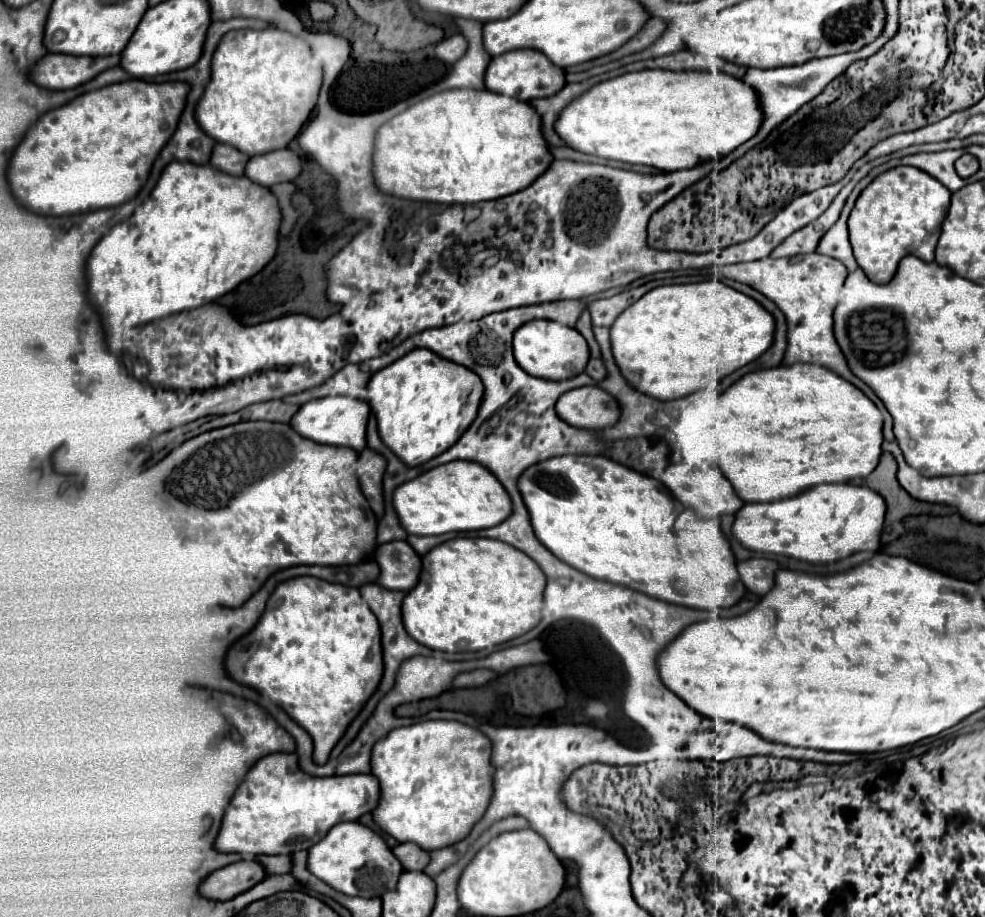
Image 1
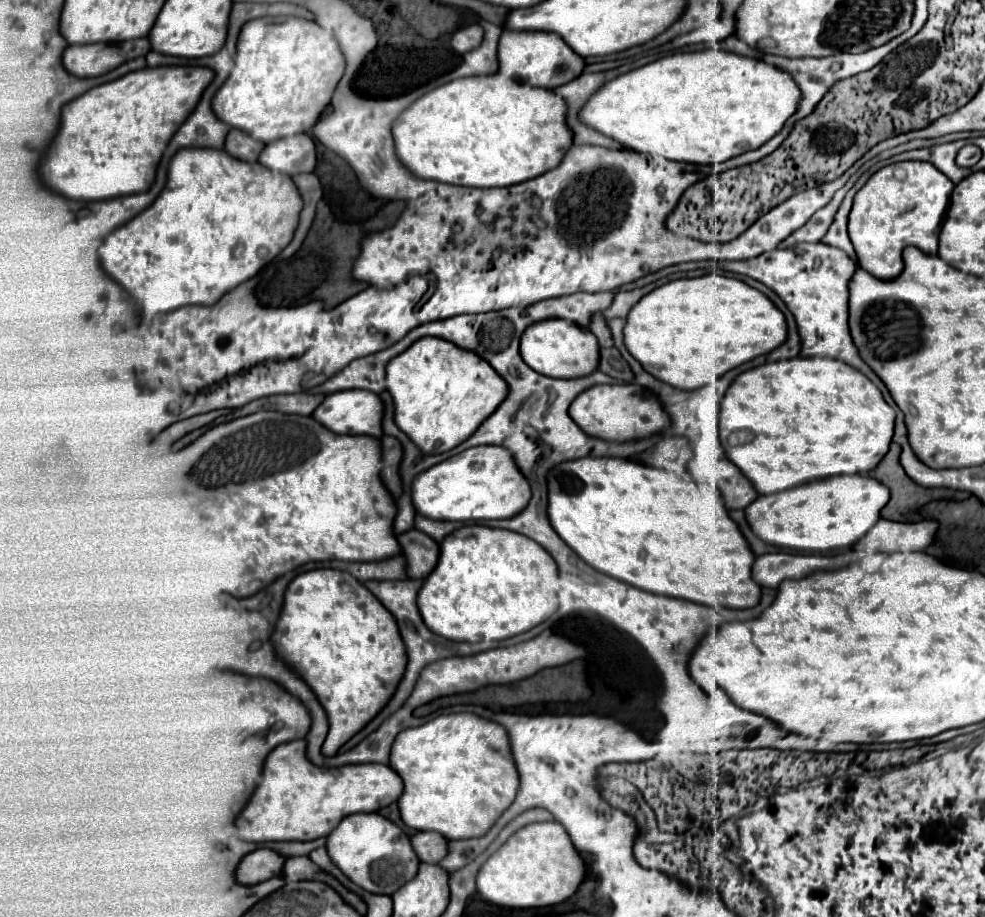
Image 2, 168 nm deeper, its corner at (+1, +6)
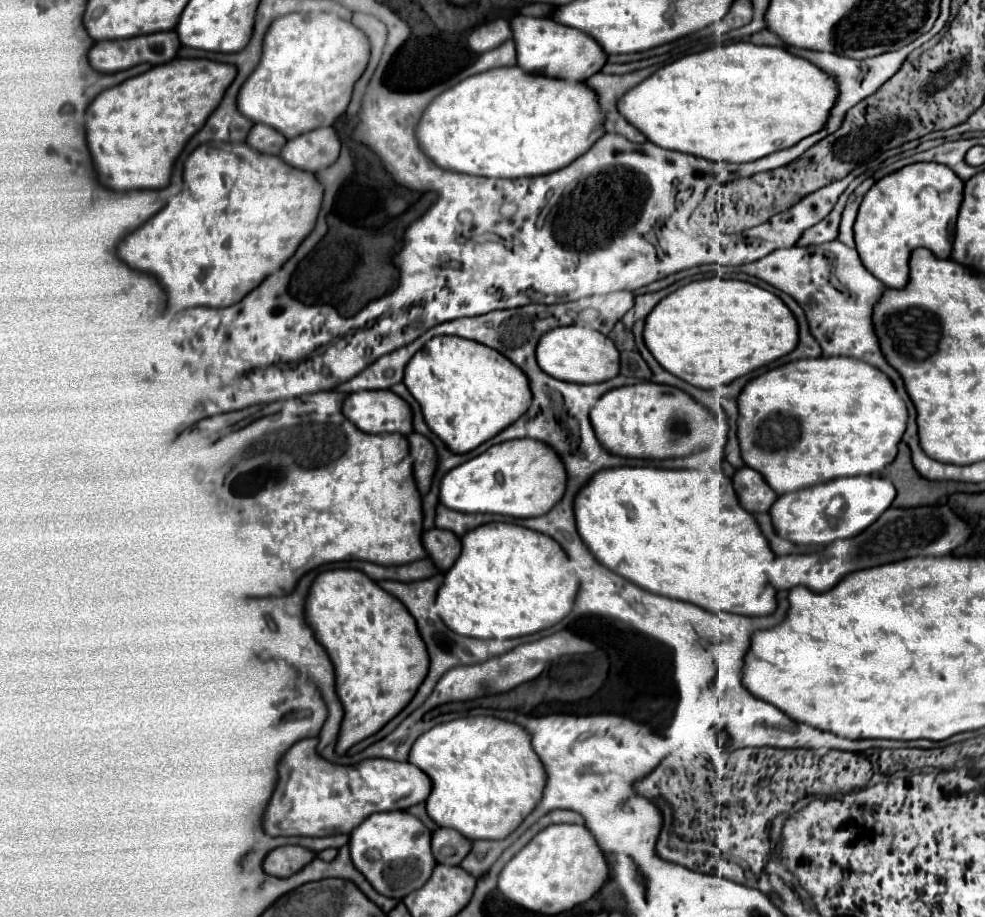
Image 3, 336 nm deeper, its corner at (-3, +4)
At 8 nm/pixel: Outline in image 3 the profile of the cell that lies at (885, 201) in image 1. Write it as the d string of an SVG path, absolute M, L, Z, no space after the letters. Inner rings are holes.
M913 163L905 165L903 169L885 175L879 179L863 197L863 203L857 213L855 221L855 241L857 251L867 267L885 287L901 289L909 281L909 255L917 247L931 249L937 257L947 259L951 251L951 237L953 237L953 221L957 219L957 211L963 197L963 181L945 165L941 163Z

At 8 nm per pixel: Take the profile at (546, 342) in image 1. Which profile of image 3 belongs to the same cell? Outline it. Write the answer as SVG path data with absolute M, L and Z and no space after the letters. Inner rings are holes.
M587 325L551 329L539 339L535 355L539 367L547 375L569 383L601 383L619 373L619 351L615 349L613 341Z

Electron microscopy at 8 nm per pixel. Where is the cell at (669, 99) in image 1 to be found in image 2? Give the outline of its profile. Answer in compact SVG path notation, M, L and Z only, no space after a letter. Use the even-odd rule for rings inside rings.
M705 49L673 53L609 81L587 101L579 117L589 127L613 137L627 149L661 155L671 161L719 165L731 157L759 149L775 137L783 129L785 121L797 111L801 99L803 93L787 71L761 59L723 49Z

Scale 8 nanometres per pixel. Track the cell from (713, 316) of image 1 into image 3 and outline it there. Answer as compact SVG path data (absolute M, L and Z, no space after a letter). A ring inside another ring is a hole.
M735 279L691 281L669 293L647 315L643 341L671 375L699 389L719 389L795 349L797 321L773 293Z

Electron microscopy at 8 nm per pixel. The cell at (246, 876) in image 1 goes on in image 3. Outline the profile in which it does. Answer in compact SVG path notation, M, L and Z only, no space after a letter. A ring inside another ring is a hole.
M277 847L263 859L263 871L273 877L291 877L301 867L305 867L313 857L315 853L303 847Z

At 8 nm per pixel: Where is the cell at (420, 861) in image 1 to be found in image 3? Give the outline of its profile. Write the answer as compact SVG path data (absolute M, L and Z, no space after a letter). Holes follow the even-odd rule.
M437 829L431 835L431 851L437 863L459 865L469 849L471 841L461 833L455 833L455 829Z

